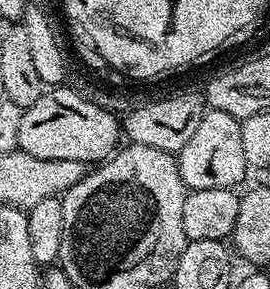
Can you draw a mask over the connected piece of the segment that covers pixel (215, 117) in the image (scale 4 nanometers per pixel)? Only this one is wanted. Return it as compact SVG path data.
M206 109L199 128L195 128L191 140L176 151L175 157L179 176L189 190L206 190L207 188L237 188L247 175L243 160L243 147L239 128L241 119L228 115L227 112Z

